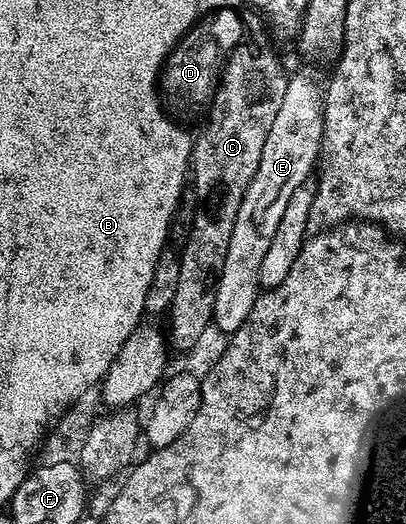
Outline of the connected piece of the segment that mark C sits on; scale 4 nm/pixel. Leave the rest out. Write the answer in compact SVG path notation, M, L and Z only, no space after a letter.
M243 40L234 51L228 56L226 65L218 79L218 86L215 88L213 102L208 107L210 119L206 122L206 127L202 130L202 135L196 138L190 152L190 174L192 175L192 191L195 194L195 222L192 224L192 232L188 236L186 243L180 251L180 280L176 284L176 296L172 296L172 304L168 311L170 318L170 330L168 329L168 346L171 351L190 350L206 334L206 329L211 329L214 321L214 293L218 287L218 273L222 270L224 260L228 256L228 240L232 240L232 224L236 224L236 212L240 212L240 200L244 200L244 192L248 192L248 184L252 184L252 176L256 176L256 168L260 168L260 156L264 153L264 144L268 141L268 132L272 129L272 124L276 121L276 116L280 113L280 104L284 101L286 91L286 80L288 70L282 67L282 62L266 46L261 46L258 42Z

